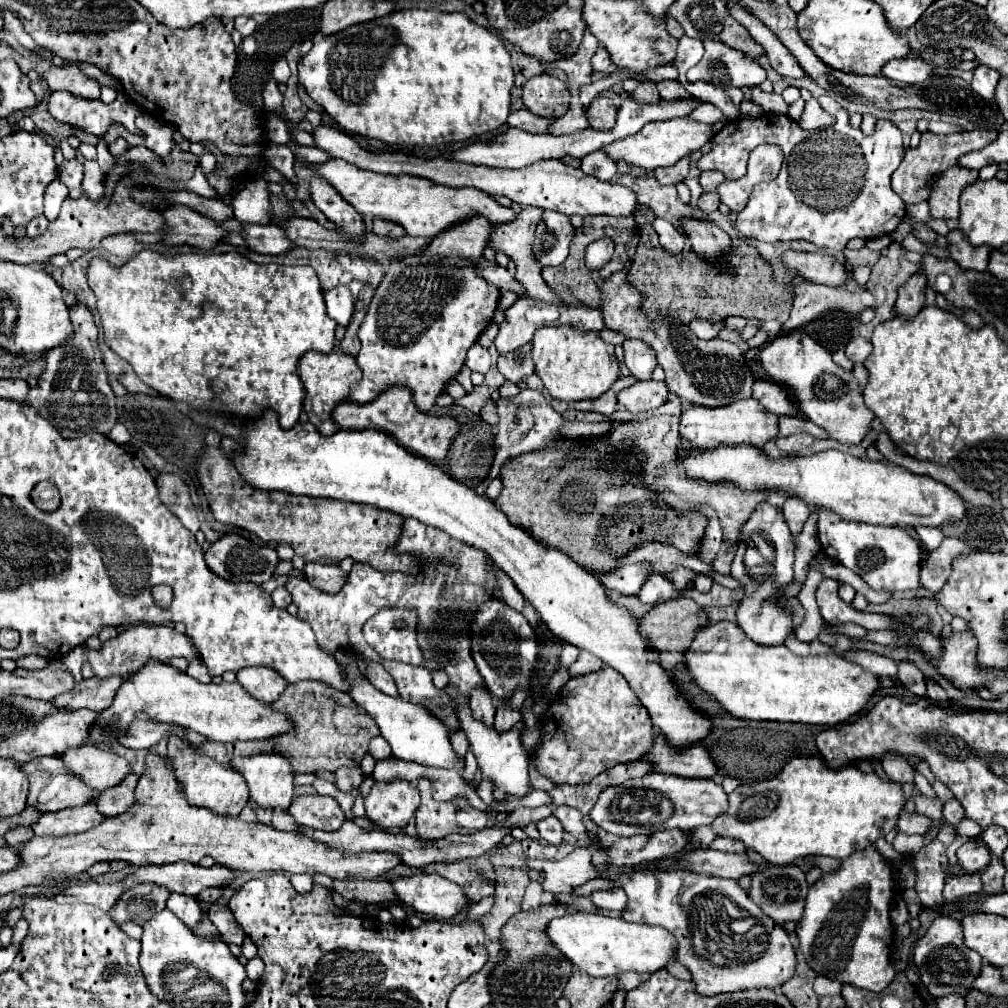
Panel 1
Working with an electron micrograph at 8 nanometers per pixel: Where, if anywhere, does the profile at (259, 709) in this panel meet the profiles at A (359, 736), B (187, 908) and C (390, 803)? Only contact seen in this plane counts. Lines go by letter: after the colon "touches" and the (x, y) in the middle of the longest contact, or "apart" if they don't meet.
A: touches (262, 739)
B: apart
C: apart

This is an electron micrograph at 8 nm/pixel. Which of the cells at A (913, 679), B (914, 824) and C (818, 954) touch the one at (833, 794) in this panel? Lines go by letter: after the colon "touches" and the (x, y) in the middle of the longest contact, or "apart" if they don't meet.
A: apart
B: touches (897, 818)
C: touches (857, 850)

